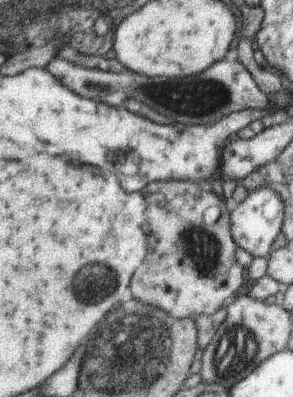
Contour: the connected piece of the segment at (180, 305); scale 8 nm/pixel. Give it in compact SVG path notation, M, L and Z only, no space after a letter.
M190 179L155 181L140 192L147 201L143 231L148 237L149 252L130 279L131 297L154 308L163 309L175 320L211 316L237 295L247 277L246 271L234 256L237 245L232 239L231 213L228 212L225 202L218 198L212 189L208 189L208 183Z

